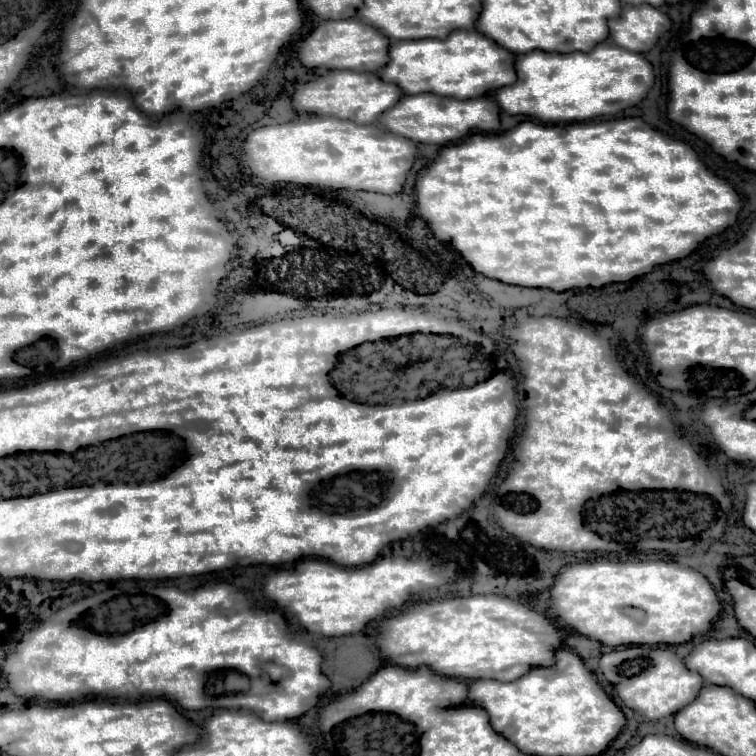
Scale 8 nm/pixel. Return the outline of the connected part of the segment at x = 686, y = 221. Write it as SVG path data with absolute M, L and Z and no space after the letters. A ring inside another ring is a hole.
M639 117L619 119L590 120L566 124L537 125L533 121L523 121L515 129L497 133L475 133L461 143L451 143L443 147L435 161L429 167L423 167L415 181L415 213L429 223L433 235L463 255L475 273L481 273L489 279L497 279L509 285L521 287L545 287L553 291L567 291L577 287L601 287L607 283L631 281L643 273L649 273L655 265L663 265L673 259L689 255L701 241L711 235L721 233L729 227L741 209L739 195L735 189L715 177L697 157L697 153L681 141L671 141L651 129Z

